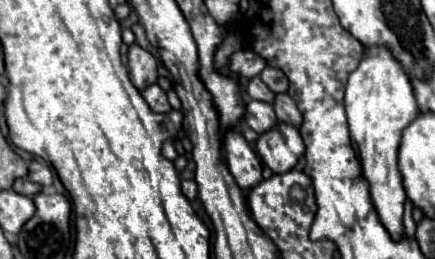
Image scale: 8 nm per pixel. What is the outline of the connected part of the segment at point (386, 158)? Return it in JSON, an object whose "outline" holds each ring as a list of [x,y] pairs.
{"outline":[[[385,47],[367,49],[359,67],[349,75],[345,89],[345,111],[349,119],[351,143],[361,163],[361,177],[369,183],[371,203],[391,239],[401,241],[405,233],[403,207],[407,195],[403,189],[401,173],[397,169],[397,151],[401,145],[403,129],[413,123],[419,111],[415,107],[415,95],[403,67],[395,63],[393,55]]]}

